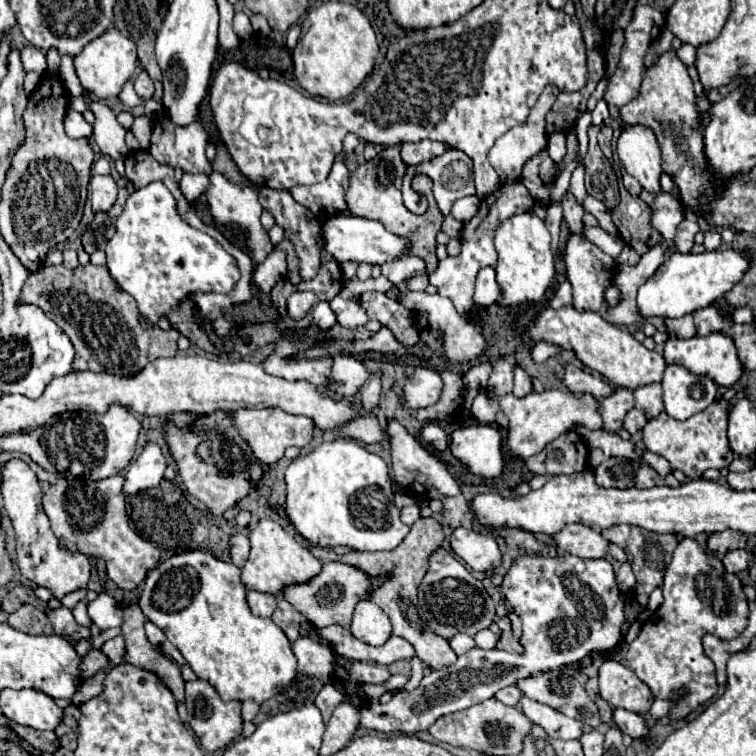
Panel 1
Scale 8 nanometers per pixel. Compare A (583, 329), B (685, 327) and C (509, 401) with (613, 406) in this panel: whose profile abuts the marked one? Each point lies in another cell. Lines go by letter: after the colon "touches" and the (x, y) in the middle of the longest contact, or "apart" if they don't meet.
A: touches (624, 387)
B: apart
C: touches (600, 415)

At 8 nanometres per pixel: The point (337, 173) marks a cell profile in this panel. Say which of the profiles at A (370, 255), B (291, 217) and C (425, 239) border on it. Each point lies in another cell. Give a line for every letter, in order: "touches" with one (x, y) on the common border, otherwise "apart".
A: touches (334, 215)
B: touches (298, 202)
C: touches (346, 193)

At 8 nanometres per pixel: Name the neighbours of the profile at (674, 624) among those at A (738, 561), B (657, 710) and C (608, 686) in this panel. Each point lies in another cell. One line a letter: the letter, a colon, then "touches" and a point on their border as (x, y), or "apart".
A: touches (726, 569)
B: touches (665, 699)
C: touches (639, 679)

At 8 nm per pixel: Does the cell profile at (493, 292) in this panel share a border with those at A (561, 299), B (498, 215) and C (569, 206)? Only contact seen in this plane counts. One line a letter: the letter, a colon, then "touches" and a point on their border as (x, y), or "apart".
A: apart
B: touches (475, 283)
C: apart

